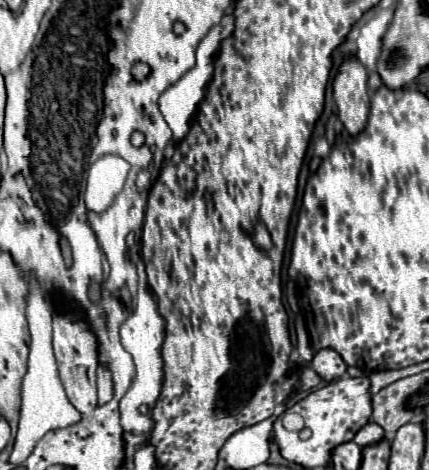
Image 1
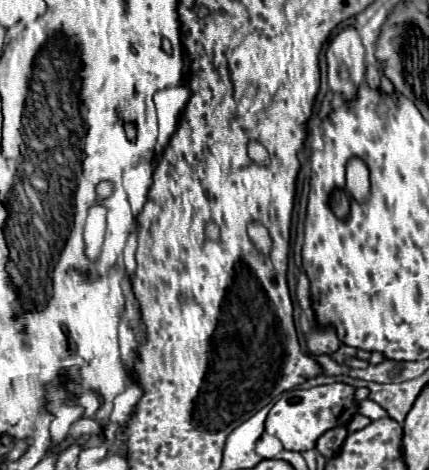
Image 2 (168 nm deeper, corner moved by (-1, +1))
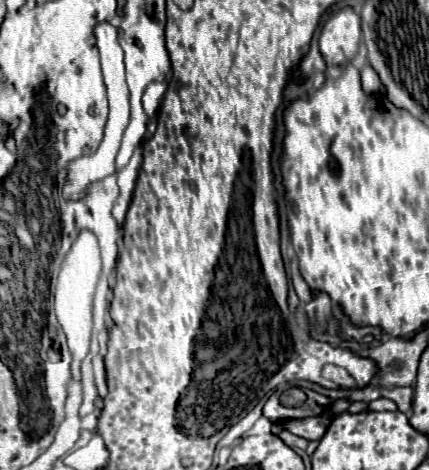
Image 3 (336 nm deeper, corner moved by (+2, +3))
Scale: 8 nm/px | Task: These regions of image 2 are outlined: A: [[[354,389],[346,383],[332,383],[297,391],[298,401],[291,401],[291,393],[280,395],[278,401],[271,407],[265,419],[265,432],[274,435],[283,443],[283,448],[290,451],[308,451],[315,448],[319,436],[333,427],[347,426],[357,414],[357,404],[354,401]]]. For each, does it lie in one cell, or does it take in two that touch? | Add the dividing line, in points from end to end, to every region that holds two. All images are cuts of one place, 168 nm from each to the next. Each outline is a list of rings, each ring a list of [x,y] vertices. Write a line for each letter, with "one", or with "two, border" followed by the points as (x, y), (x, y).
A: one

